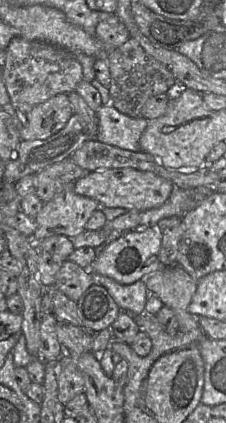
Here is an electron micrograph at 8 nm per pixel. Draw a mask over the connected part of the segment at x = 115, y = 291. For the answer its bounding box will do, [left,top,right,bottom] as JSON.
[92,273,164,316]

